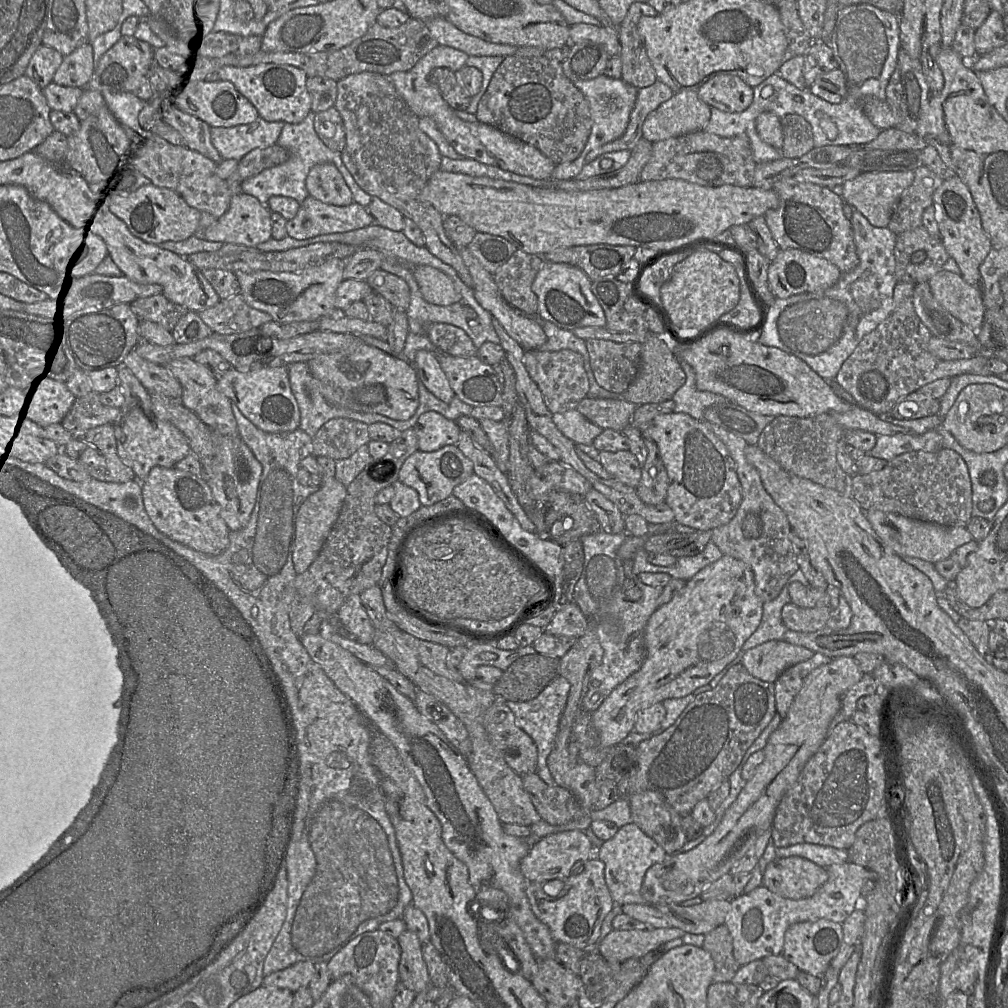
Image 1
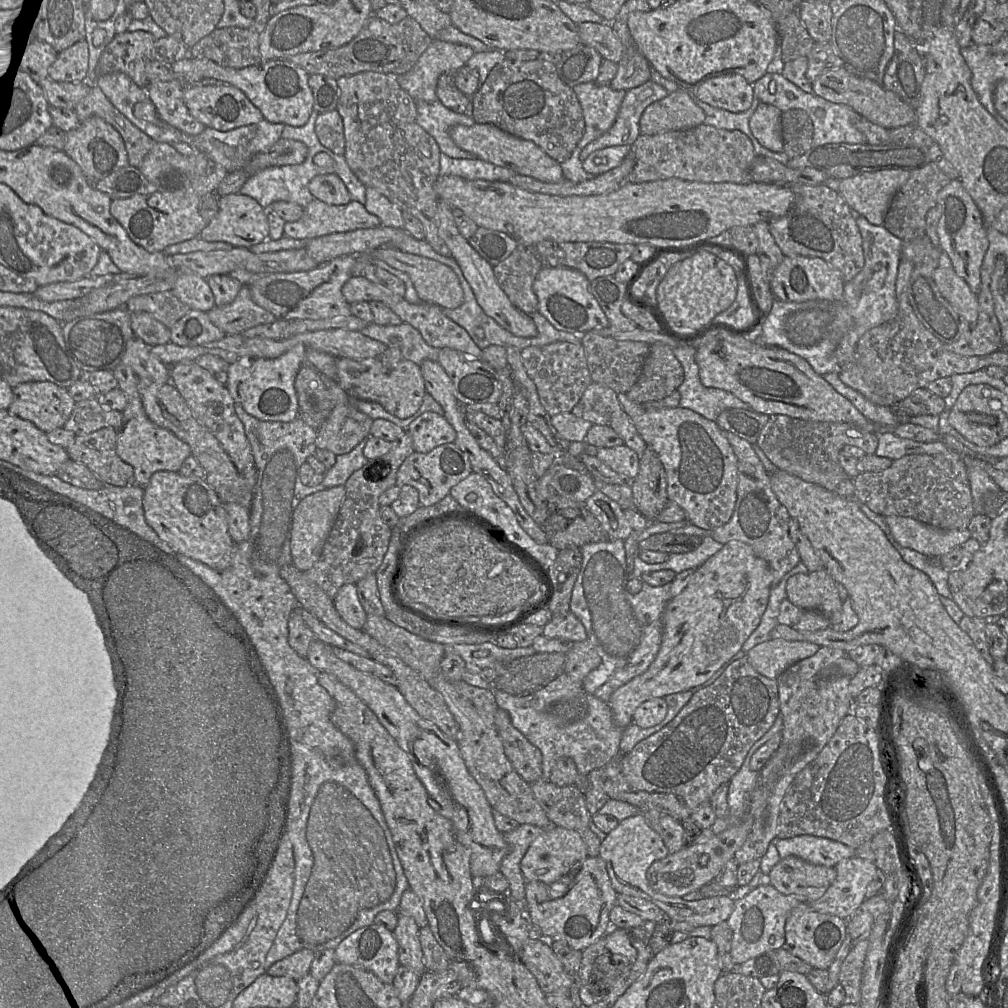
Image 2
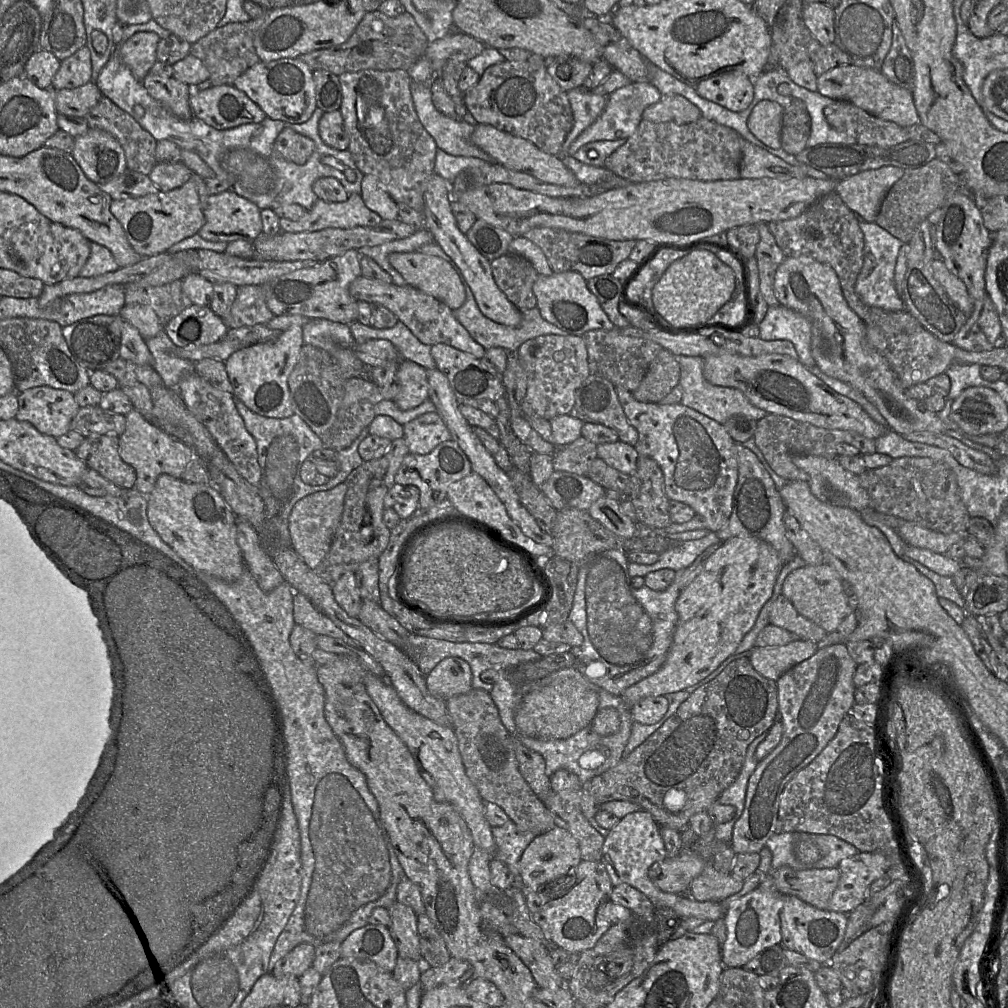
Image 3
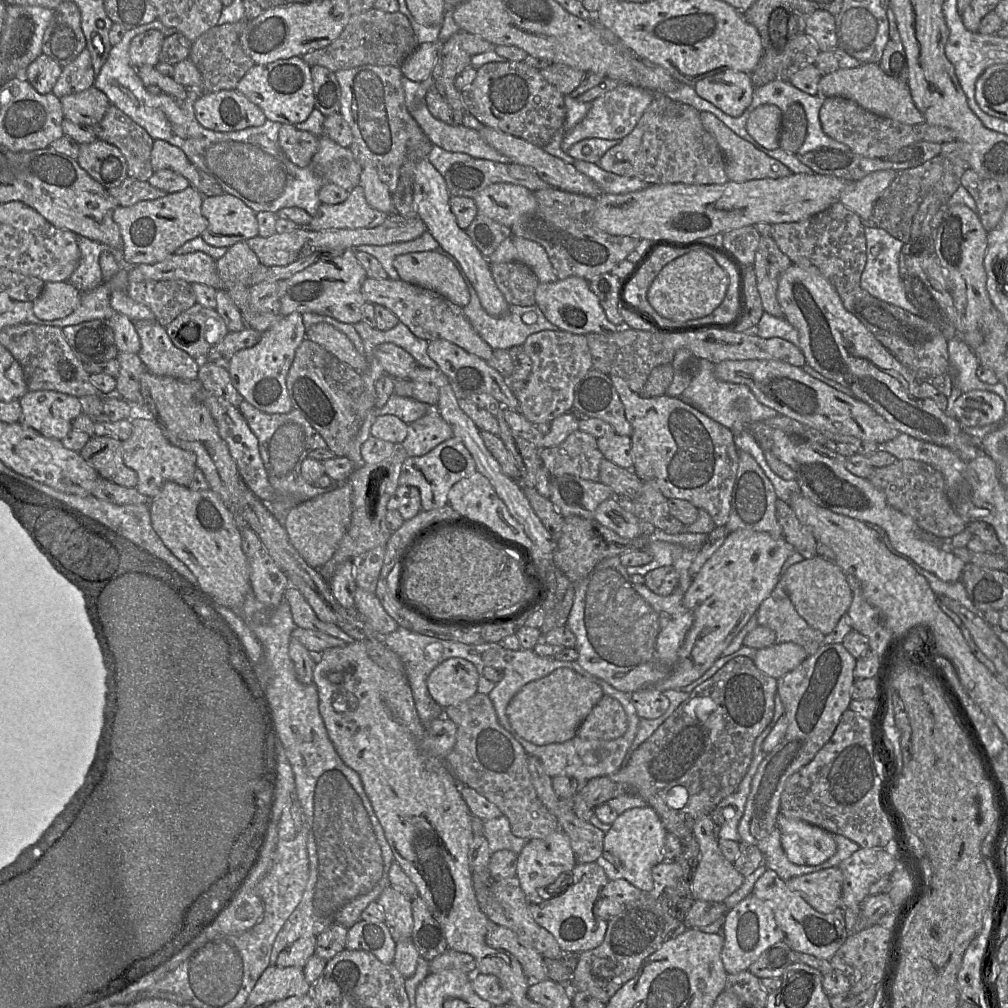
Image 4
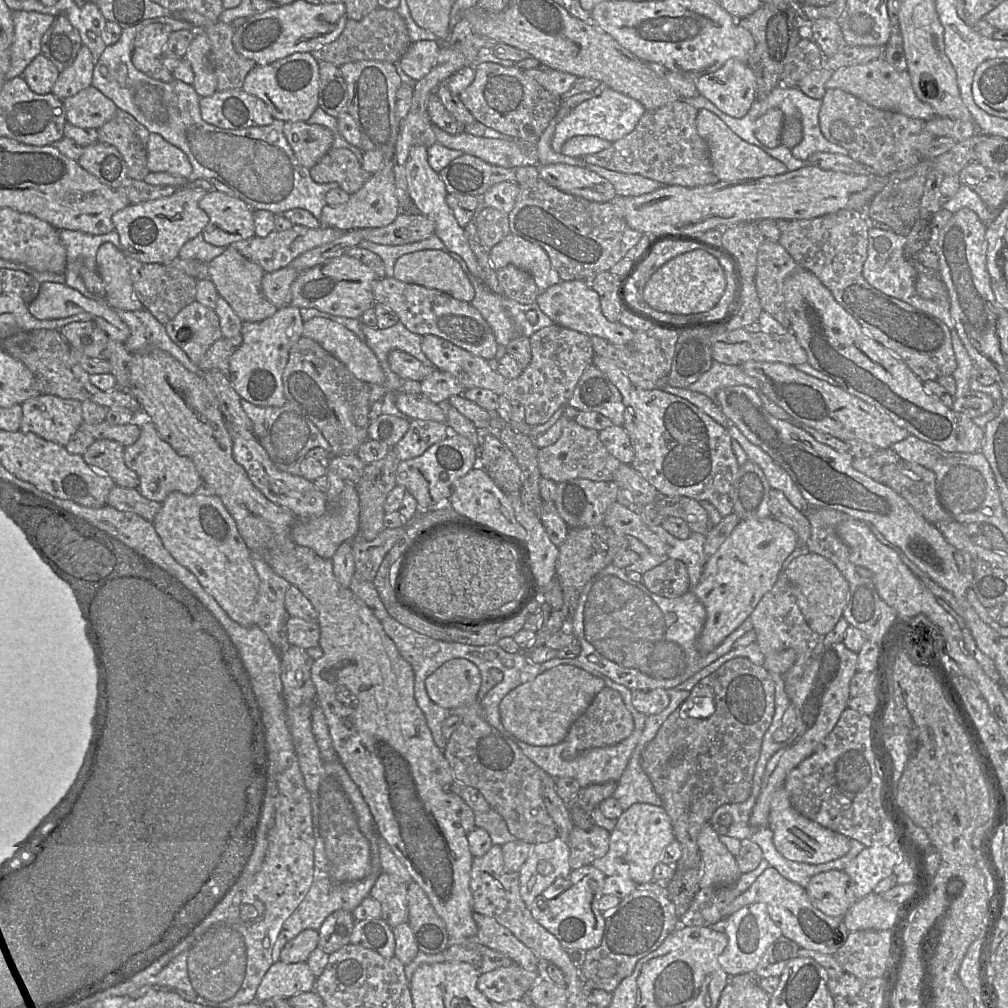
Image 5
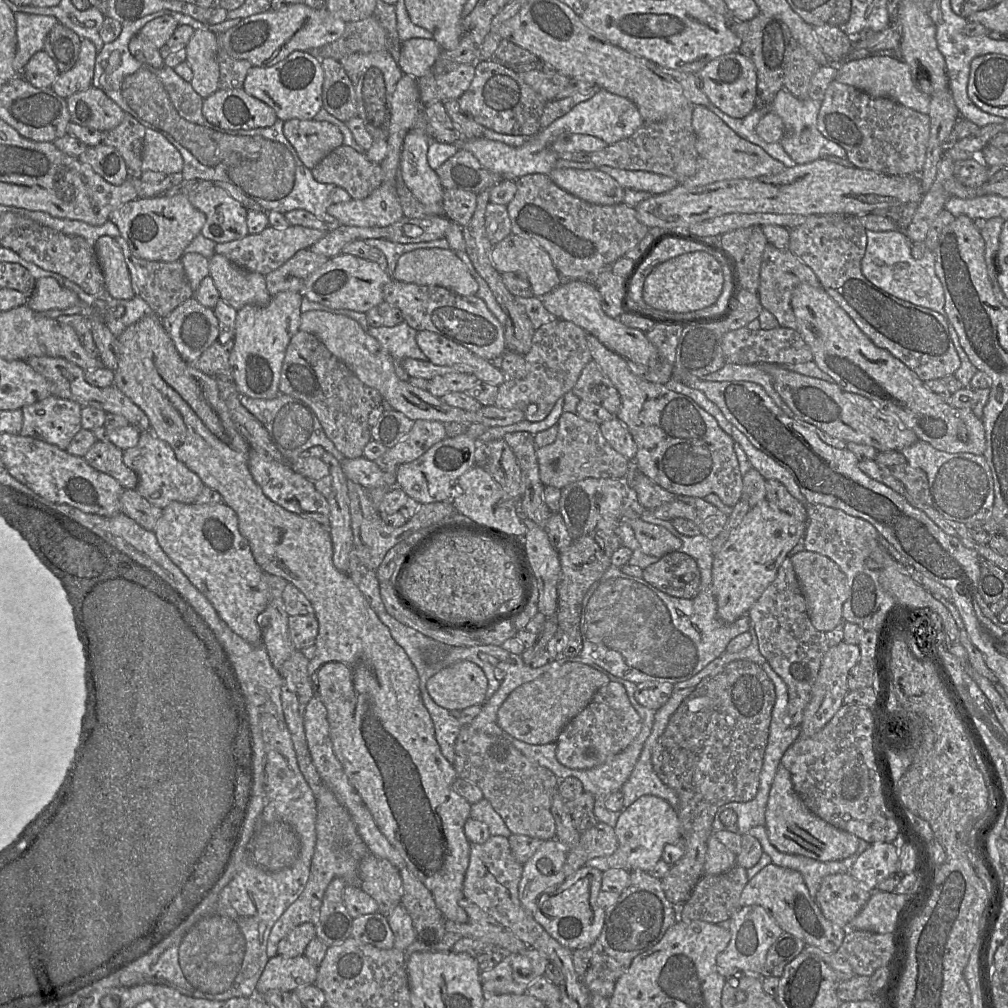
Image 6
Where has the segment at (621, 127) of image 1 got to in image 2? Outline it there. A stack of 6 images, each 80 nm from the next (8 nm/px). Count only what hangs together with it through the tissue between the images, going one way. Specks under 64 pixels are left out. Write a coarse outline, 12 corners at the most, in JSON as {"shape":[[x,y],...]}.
{"shape":[[595,82],[573,91],[583,149],[613,126],[626,91]]}

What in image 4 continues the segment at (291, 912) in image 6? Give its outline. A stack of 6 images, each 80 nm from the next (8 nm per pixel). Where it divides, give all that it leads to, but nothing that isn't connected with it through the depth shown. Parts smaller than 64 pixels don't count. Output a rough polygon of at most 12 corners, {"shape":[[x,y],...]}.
{"shape":[[288,601],[236,611],[263,647],[270,729],[308,830],[309,879],[270,965],[350,929],[389,844],[289,656]]}

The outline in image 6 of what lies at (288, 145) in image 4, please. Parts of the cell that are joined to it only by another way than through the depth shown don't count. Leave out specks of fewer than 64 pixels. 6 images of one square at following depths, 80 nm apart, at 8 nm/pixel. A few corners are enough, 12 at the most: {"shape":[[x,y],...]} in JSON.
{"shape":[[288,120],[283,133],[310,170],[343,144],[327,121]]}

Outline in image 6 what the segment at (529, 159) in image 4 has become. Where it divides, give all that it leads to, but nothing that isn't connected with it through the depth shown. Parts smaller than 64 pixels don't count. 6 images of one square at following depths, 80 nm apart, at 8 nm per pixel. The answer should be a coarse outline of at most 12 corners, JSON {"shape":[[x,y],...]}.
{"shape":[[554,168],[557,186],[588,203],[624,202],[626,190],[598,169]]}

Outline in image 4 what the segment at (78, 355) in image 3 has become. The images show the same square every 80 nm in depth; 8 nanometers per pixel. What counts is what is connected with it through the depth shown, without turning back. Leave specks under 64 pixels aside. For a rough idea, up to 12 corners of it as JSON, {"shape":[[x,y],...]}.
{"shape":[[108,320],[62,331],[86,365],[119,353]]}

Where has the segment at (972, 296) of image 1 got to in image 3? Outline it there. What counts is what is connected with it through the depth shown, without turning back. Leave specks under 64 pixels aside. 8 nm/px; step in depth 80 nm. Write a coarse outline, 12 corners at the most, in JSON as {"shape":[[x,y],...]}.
{"shape":[[943,261],[931,263],[934,279],[949,299],[969,316],[974,301],[964,282]]}

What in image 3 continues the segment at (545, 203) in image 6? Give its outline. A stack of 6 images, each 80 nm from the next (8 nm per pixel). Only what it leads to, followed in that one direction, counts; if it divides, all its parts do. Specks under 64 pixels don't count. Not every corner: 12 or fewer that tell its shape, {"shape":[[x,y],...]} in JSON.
{"shape":[[548,227],[523,237],[554,273],[586,281],[612,274],[635,240],[608,240]]}

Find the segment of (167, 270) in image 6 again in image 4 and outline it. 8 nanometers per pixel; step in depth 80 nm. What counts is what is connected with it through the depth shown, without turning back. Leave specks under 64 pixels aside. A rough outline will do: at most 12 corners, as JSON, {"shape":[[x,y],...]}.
{"shape":[[128,269],[127,292],[164,327],[196,303],[192,284]]}

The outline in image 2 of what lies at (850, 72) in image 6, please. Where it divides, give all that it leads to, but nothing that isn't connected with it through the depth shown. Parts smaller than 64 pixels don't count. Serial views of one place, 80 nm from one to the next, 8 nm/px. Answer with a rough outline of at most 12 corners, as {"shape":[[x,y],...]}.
{"shape":[[844,67],[819,75],[813,93],[886,129],[915,124],[898,95]]}

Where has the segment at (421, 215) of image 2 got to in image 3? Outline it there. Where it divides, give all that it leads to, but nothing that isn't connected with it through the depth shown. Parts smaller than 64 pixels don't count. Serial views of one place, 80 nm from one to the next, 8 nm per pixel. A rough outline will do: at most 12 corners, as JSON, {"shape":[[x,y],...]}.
{"shape":[[406,70],[338,76],[356,167],[424,210],[437,145]]}

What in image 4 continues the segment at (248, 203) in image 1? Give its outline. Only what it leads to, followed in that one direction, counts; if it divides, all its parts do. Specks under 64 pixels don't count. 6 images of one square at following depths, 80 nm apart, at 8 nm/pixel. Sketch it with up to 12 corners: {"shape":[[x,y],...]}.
{"shape":[[229,193],[204,197],[201,237],[228,248],[258,235],[256,213]]}

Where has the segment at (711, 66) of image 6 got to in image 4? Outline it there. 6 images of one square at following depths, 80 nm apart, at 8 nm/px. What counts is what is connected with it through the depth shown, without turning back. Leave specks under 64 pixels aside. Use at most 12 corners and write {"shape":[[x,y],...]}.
{"shape":[[728,69],[693,89],[725,114],[751,104],[751,74]]}

